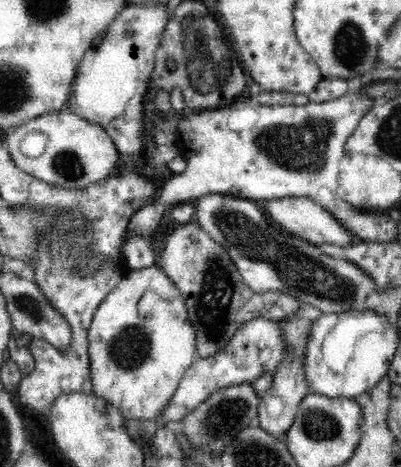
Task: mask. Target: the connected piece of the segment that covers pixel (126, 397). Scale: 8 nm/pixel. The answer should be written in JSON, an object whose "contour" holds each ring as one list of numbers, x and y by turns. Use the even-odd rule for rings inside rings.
{"contour":[[157,264,128,270,118,285,101,301,93,314,88,330,88,353,94,394,107,400,125,419,157,420,164,406,177,390,181,377,197,359,195,329,189,320,188,308,181,291,173,280],[145,290,153,290,161,296,161,302,155,304,151,316,139,316,139,300]]}

